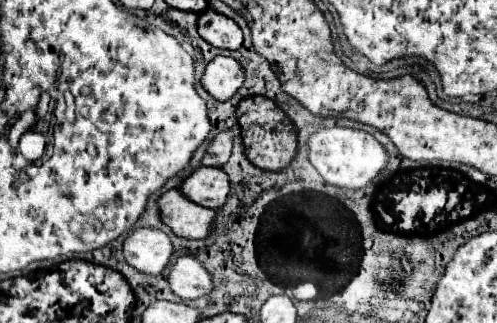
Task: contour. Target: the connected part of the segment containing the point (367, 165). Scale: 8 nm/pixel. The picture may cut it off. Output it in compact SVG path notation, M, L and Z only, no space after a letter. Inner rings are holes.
M330 127L330 129L320 129L310 137L310 163L334 187L364 189L378 177L378 173L382 173L388 167L390 157L386 147L370 133L360 129Z

